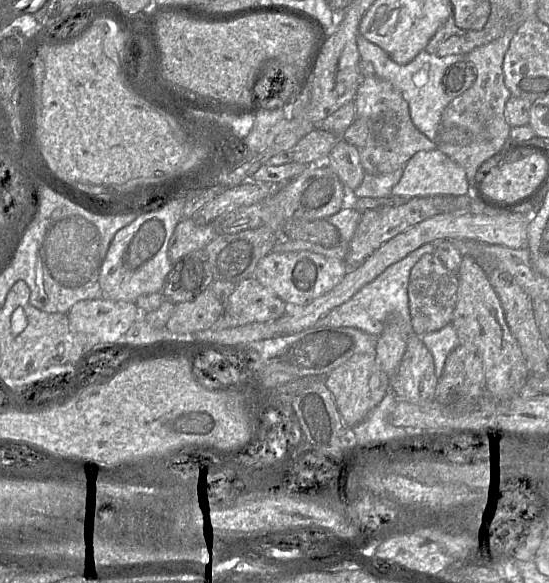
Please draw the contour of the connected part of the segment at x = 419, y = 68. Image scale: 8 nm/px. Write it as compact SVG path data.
M358 34L357 45L361 60L369 61L379 78L391 83L409 106L410 117L416 128L432 141L438 142L439 126L447 105L470 88L476 80L476 71L462 55L437 56L426 49L408 64L395 62L379 45Z

